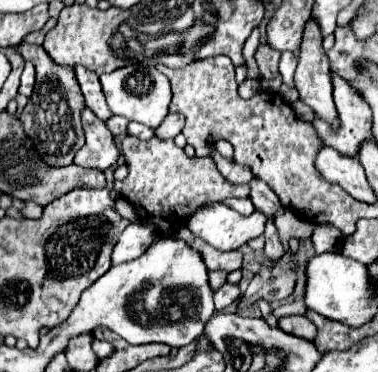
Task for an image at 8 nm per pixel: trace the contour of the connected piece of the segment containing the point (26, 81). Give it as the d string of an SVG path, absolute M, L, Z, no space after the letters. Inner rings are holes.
M26 62L24 64L24 72L22 72L22 80L20 80L20 94L24 96L30 96L32 94L32 88L34 88L34 66L32 62Z

